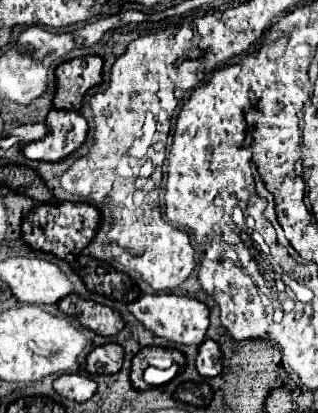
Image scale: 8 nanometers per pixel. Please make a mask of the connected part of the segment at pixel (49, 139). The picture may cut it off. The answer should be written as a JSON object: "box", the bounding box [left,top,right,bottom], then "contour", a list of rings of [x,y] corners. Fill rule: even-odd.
{"box":[21,109,87,161],"contour":[[[51,109],[45,117],[45,125],[49,127],[49,133],[21,149],[27,159],[59,161],[79,149],[87,135],[87,121],[77,111]]]}

